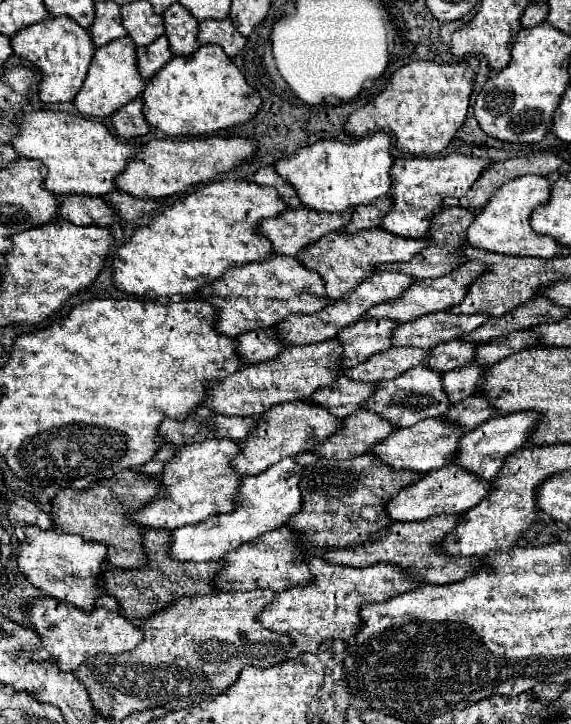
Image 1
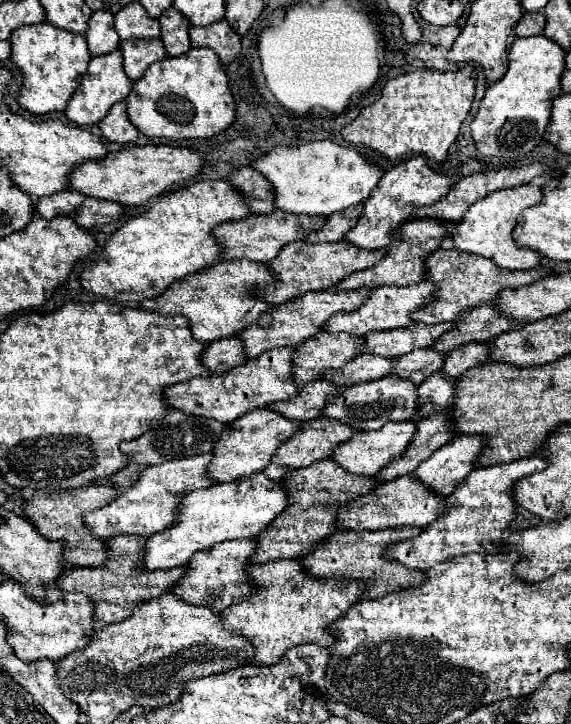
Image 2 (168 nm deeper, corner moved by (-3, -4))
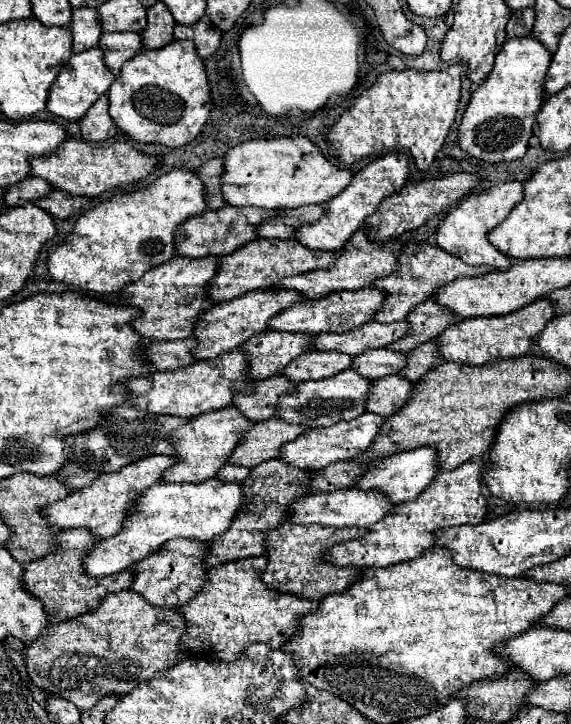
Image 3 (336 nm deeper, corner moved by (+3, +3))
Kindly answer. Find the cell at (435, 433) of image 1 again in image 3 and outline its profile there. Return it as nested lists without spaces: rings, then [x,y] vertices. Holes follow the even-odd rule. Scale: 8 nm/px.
[[[364,413],[352,421],[340,421],[332,427],[324,427],[324,429],[310,429],[306,433],[302,433],[300,437],[296,437],[294,441],[288,441],[280,447],[280,455],[278,459],[284,461],[290,467],[298,467],[298,469],[324,469],[330,463],[336,461],[348,461],[356,455],[360,455],[362,451],[366,451],[370,447],[370,443],[374,441],[376,433],[382,427],[384,417],[374,415],[374,413]]]

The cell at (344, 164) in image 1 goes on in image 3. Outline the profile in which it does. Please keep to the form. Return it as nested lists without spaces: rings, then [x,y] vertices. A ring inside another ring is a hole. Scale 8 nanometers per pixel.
[[[308,137],[252,139],[244,141],[224,155],[224,171],[220,177],[222,199],[234,207],[300,207],[310,203],[326,203],[336,197],[348,183],[352,173],[330,163]]]

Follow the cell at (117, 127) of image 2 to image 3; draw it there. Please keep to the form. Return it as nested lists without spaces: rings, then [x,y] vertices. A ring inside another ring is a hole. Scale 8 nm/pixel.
[[[102,95],[88,111],[86,115],[78,121],[80,125],[80,133],[86,141],[106,141],[112,139],[118,129],[114,125],[114,121],[110,121],[108,115],[108,97]]]

